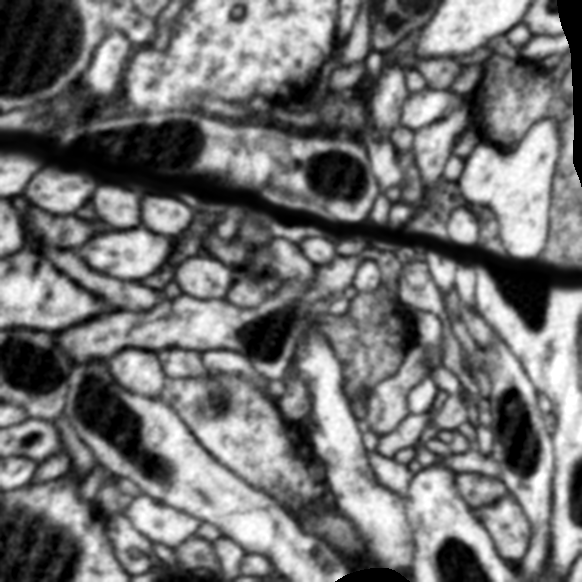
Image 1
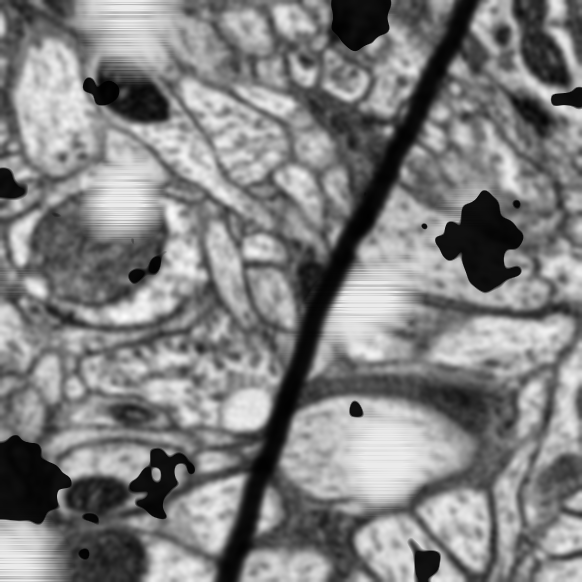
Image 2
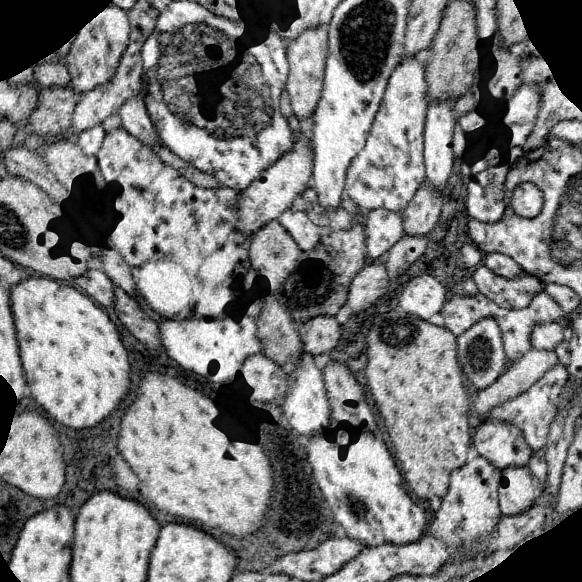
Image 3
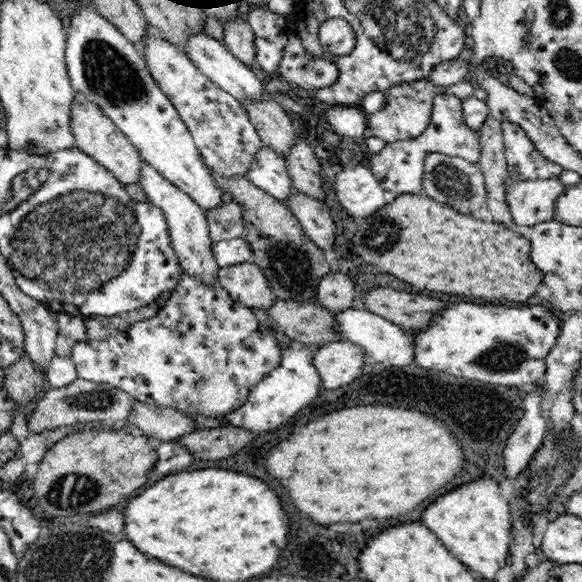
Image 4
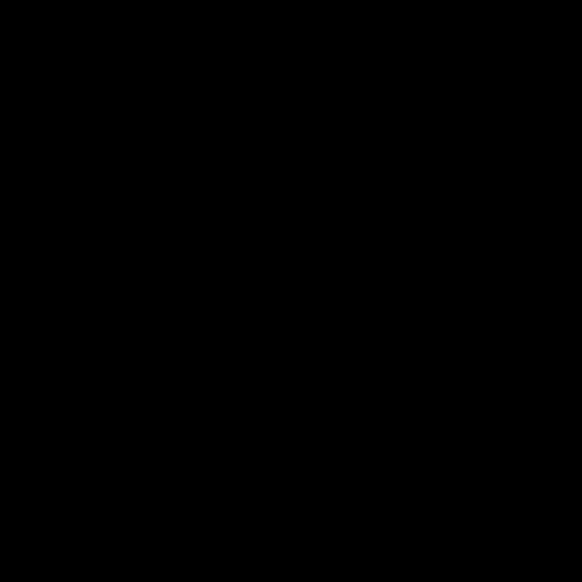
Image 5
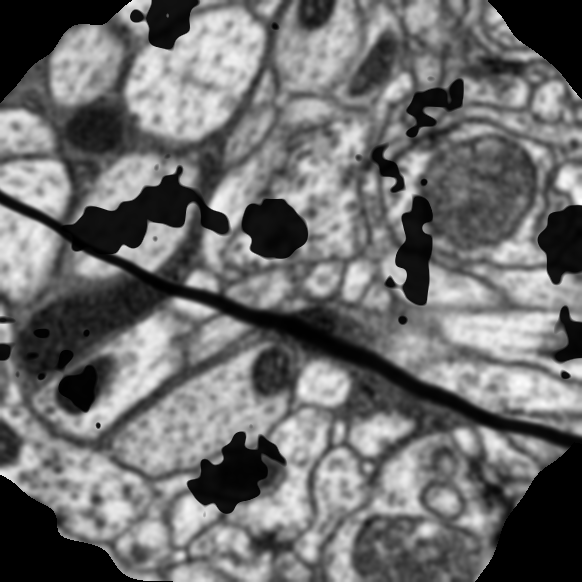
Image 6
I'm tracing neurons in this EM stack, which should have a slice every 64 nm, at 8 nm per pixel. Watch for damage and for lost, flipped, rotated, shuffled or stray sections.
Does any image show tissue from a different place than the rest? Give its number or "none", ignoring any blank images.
1

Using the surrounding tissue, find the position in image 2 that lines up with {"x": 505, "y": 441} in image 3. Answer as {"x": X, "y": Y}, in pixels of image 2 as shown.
{"x": 535, "y": 219}

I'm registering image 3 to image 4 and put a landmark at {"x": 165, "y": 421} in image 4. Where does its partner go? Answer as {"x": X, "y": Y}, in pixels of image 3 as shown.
{"x": 114, "y": 258}

